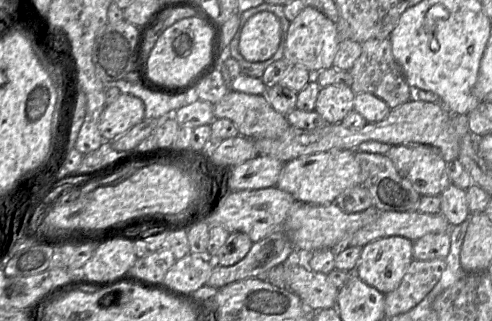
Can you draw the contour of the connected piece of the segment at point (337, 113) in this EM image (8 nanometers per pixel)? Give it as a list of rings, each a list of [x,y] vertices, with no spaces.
[[[332,84],[322,87],[314,111],[328,124],[340,124],[353,110],[355,92],[347,85]]]

